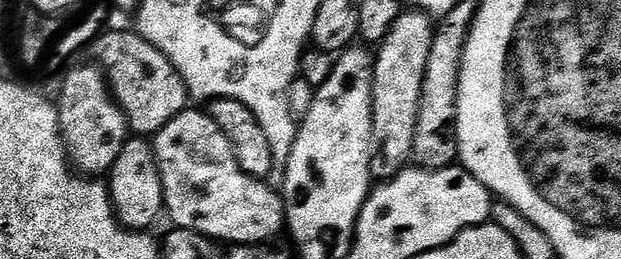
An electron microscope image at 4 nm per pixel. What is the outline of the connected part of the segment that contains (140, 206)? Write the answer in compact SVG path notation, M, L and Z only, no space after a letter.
M138 135L126 140L120 155L116 155L116 163L112 163L110 168L108 188L110 202L118 217L119 225L139 231L153 230L152 227L157 223L158 216L163 216L166 200L160 171L154 158L154 146L149 140Z

